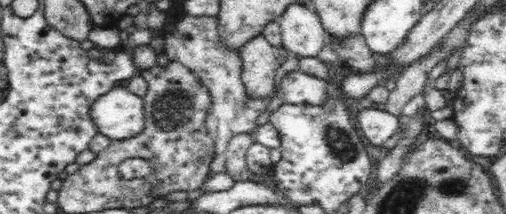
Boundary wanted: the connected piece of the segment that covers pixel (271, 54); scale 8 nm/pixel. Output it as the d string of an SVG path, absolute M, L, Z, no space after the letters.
M262 34L251 39L240 50L242 74L246 94L253 99L271 99L275 95L275 71L287 59L285 47L275 47Z

